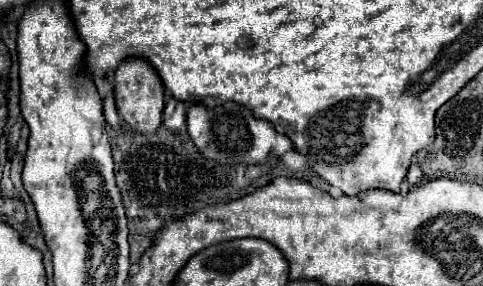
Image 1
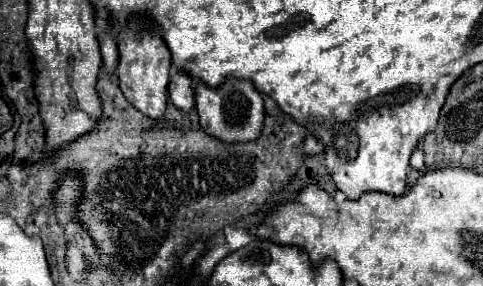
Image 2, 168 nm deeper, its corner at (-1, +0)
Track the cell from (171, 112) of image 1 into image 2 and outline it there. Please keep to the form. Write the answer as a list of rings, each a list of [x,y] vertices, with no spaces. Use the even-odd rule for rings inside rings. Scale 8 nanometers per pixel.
[[[173,70],[171,82],[169,82],[169,98],[173,102],[173,106],[181,112],[191,112],[195,106],[193,100],[193,80],[191,76],[187,76],[185,72]]]

